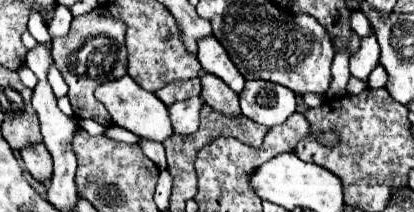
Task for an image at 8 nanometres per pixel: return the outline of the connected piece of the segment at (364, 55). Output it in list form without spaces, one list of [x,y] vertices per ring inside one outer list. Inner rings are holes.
[[[371,26],[371,34],[361,38],[359,50],[351,56],[351,76],[367,82],[373,68],[379,64],[379,42],[375,36],[375,28]]]

